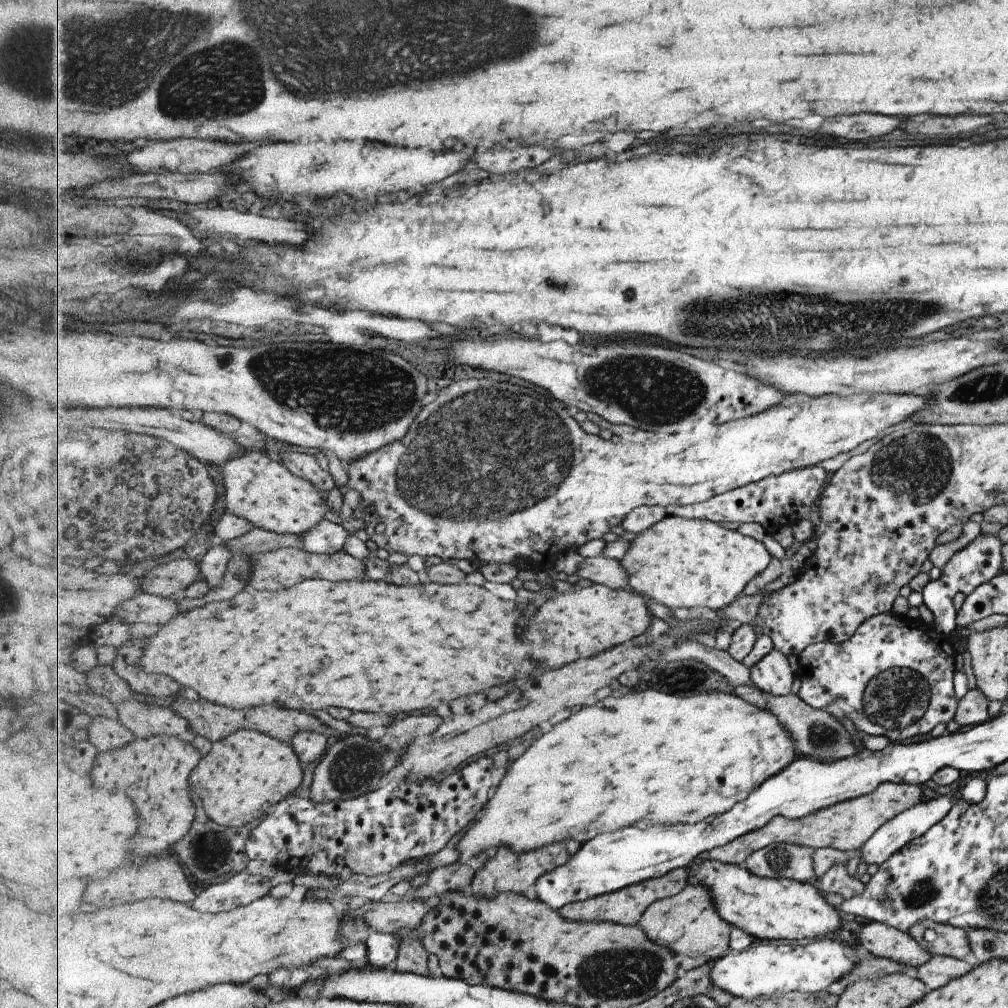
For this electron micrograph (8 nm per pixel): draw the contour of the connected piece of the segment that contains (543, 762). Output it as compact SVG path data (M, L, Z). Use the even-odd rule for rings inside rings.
M644 690L644 692L633 692L628 696L612 696L606 702L600 702L592 708L584 708L582 712L574 714L570 720L554 726L554 730L544 734L512 768L510 772L504 776L496 796L488 802L486 810L482 810L481 814L474 820L474 824L468 826L464 839L458 846L461 853L459 862L466 865L474 856L482 854L490 848L496 846L510 846L514 848L518 854L522 852L532 852L532 850L540 850L544 846L556 844L556 842L568 842L568 840L578 840L578 842L590 842L592 838L596 838L598 834L604 832L618 832L620 828L628 828L628 826L640 826L644 830L652 828L652 826L674 826L674 824L699 824L700 822L711 819L712 816L721 816L731 812L736 804L745 802L757 790L759 790L769 779L780 775L780 772L790 767L800 754L798 750L798 741L794 740L791 733L783 726L783 722L779 720L775 713L768 708L760 710L756 706L752 706L750 702L744 702L744 698L736 696L734 693L722 694L700 694L700 696L692 696L692 698L678 698L678 696L670 696L666 692L660 690Z

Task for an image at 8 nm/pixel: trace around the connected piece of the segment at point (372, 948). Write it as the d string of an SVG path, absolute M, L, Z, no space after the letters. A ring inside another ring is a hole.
M373 931L367 946L369 947L370 964L384 968L396 965L401 954L403 938L397 933L380 933Z

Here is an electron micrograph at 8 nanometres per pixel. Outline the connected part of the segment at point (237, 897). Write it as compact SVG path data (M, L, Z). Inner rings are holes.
M248 870L228 878L222 884L210 886L194 902L196 910L202 912L228 912L240 906L270 895L272 880L261 875L249 874Z

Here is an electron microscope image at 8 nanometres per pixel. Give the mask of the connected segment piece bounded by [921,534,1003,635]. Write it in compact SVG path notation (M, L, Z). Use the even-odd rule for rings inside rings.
M980 534L972 543L957 552L942 569L942 576L936 581L930 581L922 590L923 604L932 611L934 615L934 628L937 632L946 635L955 633L958 625L955 623L957 614L953 612L953 597L961 592L970 595L978 586L989 582L992 578L1002 573L1002 543L996 534L984 536Z

